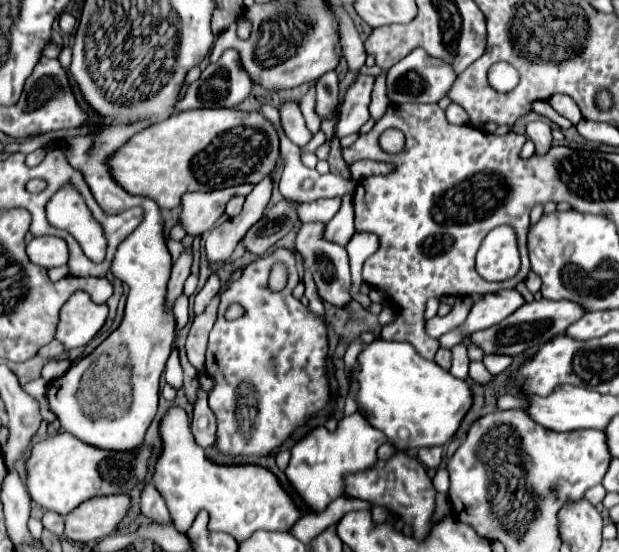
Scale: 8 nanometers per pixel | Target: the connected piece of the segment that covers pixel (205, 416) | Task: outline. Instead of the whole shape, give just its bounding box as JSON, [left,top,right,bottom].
[192,390,216,448]

